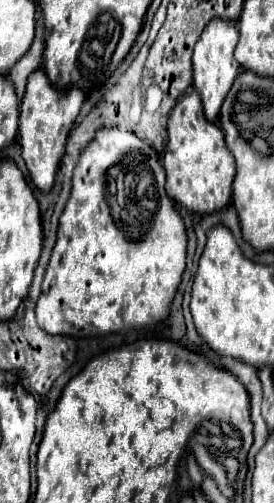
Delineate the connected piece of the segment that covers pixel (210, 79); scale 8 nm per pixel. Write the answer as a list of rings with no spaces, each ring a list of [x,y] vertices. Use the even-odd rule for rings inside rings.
[[[216,18],[210,20],[210,24],[202,30],[202,36],[198,38],[196,46],[194,46],[194,56],[192,56],[192,66],[194,66],[194,88],[202,98],[202,106],[204,106],[204,114],[208,120],[216,120],[222,100],[226,96],[226,92],[230,90],[234,76],[238,76],[240,72],[240,64],[234,60],[234,44],[238,42],[238,26],[234,20],[228,18]]]

